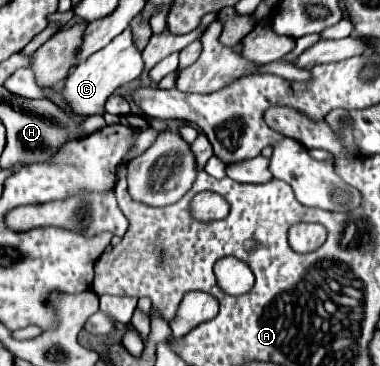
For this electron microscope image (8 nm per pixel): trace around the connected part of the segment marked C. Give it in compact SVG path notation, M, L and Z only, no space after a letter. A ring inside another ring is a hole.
M126 28L104 50L92 54L92 58L88 58L86 64L82 62L80 66L76 66L70 72L70 76L66 78L62 94L64 94L66 102L72 106L72 110L76 114L92 116L92 114L104 112L104 102L108 100L108 96L114 94L114 90L118 90L120 86L124 86L124 84L128 84L128 82L132 82L136 78L140 78L142 72L144 72L142 52L134 44L134 34L130 32L130 28Z

